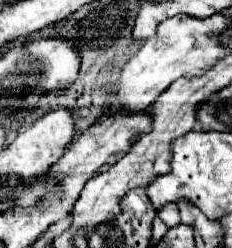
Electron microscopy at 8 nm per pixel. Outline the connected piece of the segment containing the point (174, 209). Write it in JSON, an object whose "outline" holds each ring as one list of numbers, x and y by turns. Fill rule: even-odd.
{"outline":[[166,205,158,211,158,217,168,225,168,227,176,227,180,225,180,211,178,211,178,205]]}

